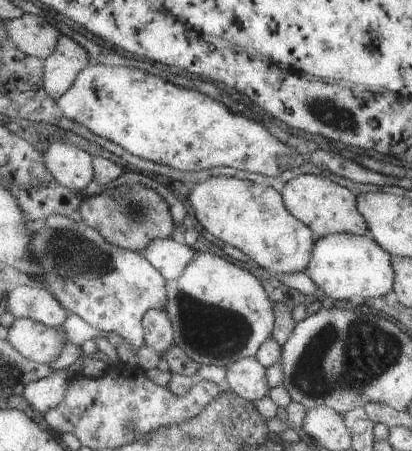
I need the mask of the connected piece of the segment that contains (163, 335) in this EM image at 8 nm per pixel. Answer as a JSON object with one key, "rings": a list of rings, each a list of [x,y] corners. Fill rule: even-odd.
{"rings":[[[150,310],[144,316],[146,345],[163,354],[176,344],[175,328],[167,310]]]}

